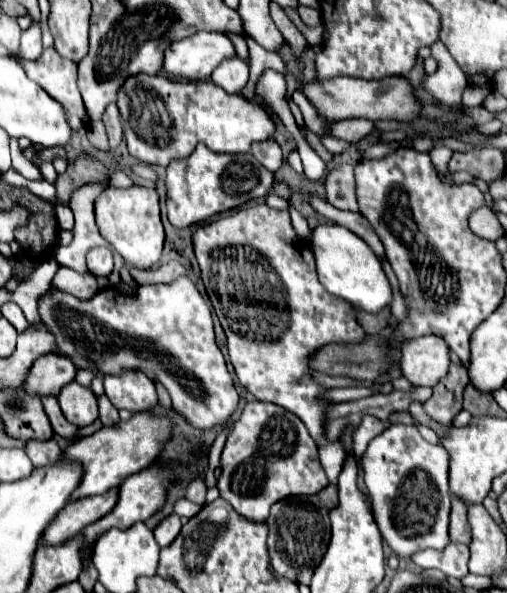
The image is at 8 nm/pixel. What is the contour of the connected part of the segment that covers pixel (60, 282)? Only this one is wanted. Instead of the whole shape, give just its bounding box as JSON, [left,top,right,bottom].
[53,267,97,301]

